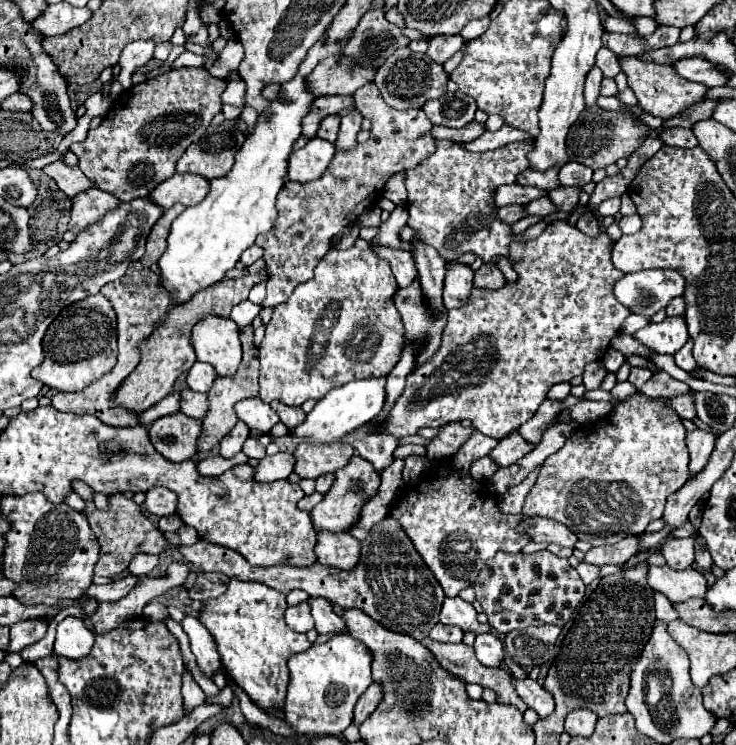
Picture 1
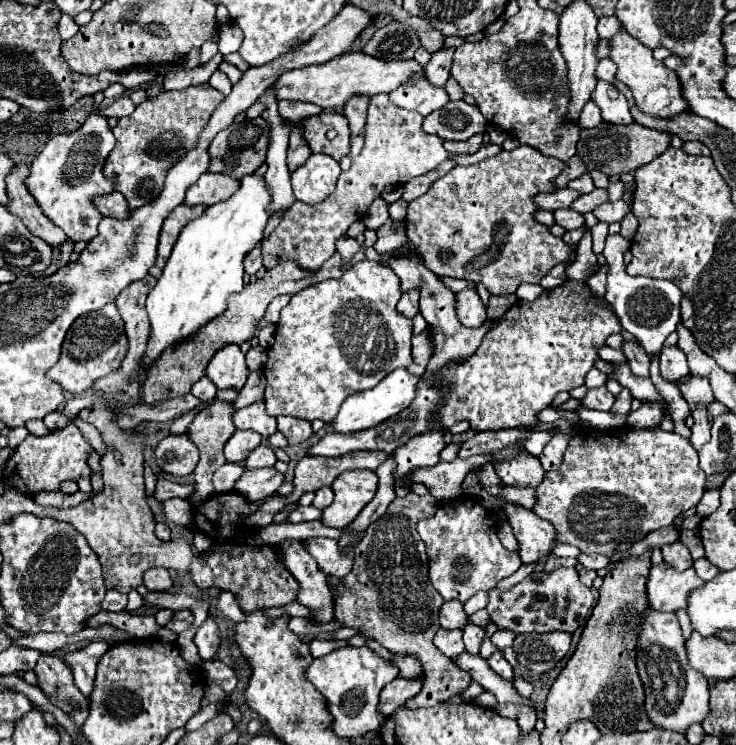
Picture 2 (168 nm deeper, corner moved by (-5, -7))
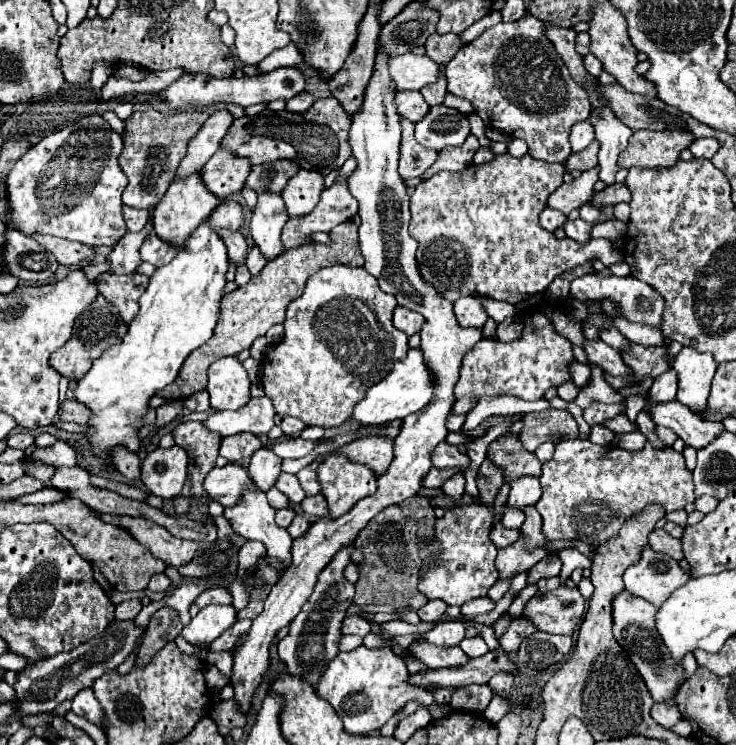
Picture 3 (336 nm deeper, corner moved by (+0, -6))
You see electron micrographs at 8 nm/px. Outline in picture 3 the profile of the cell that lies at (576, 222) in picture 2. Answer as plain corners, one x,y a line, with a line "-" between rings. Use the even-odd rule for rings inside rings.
574,220
574,222
566,222
564,224
564,230
566,230
566,236
568,238
572,238
572,240
576,240
578,244
586,244
586,242
590,242
590,232
592,232
592,224
588,224
588,222
584,222
584,220

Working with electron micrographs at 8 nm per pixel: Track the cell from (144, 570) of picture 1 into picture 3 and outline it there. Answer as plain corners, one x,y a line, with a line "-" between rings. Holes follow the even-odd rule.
156,574
156,576
152,576
152,580
148,584
148,590
152,590
152,592
164,592
164,590
170,588
170,584
172,582
168,580
166,574

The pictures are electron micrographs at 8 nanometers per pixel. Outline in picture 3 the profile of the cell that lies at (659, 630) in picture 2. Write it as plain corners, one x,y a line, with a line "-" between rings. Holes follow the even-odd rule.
622,590
618,596
614,596
614,604
612,604
612,612
614,612
614,626
612,626
612,634
618,640
618,644
626,650
626,654
630,656
632,664
638,668
638,672
642,674
654,702
662,702
666,700
678,686
678,682
682,680
682,668
672,668
672,660
670,654
666,650
666,646
662,644
662,638
656,632
656,606
652,606
650,602

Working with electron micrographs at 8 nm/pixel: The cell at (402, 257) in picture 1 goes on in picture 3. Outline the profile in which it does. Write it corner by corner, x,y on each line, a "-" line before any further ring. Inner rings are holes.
398,306
394,310
394,326
398,330
406,332
406,336
418,334
422,330
422,324
424,324
424,320
422,320
420,314
416,314
416,312
408,310
408,308
402,308
402,306

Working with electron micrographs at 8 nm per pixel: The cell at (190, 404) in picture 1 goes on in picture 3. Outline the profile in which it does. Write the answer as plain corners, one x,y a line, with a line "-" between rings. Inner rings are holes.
66,398
66,400
60,404
58,414
60,414
60,420
64,420
64,422
86,424
86,420
88,420
88,410
86,410
86,406
78,406
78,402
76,402
76,400
70,400
70,398

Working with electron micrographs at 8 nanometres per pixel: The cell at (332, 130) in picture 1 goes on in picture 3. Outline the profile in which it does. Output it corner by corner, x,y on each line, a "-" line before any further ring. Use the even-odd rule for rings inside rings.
322,98
316,100
304,114
292,114
288,110
272,112
264,110
258,116
244,116
232,122
228,134
222,140
222,148
232,150
238,156
248,156
252,164
264,164
274,160
296,160
306,170
326,170
342,166
350,158
348,130
350,114
338,104
338,100

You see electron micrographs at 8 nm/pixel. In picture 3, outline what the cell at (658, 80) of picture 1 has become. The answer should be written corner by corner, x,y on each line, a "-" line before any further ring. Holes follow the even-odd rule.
602,2
596,4
592,8
592,18
588,22
588,34
590,34
590,52
604,64
604,70
610,72
626,90
636,92
636,94
644,94
644,96
656,96
654,94
654,86
642,78
640,74
636,74
634,66
636,66
636,48
632,46
630,38
628,38
628,30
626,30
626,18
622,16
622,12
618,12
610,2

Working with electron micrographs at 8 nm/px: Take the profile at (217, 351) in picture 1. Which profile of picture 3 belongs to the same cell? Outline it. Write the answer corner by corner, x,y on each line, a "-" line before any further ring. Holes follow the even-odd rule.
234,356
216,360
208,368
208,394
214,410
236,410
250,400
250,378

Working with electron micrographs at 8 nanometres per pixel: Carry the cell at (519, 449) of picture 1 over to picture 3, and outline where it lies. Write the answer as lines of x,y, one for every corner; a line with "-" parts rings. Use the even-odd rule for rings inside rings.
524,476
510,486
508,506
524,510
526,506
534,506
540,500
540,482
538,478

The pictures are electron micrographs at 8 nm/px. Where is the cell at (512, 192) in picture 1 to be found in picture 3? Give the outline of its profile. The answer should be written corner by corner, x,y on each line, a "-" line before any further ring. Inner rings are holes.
598,168
584,170
580,178
574,178
570,184
562,184
558,190
550,194
548,206
554,210
560,210
562,214
570,214
572,210
584,206
592,196
592,186
598,180

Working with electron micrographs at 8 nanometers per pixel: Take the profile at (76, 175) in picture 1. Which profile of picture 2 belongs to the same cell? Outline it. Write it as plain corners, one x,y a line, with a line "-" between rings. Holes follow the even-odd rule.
119,191
107,193
107,195
103,195
103,197
95,197
95,207
97,207
99,213
105,215
105,217
123,219
123,217
127,217
127,213
129,213
127,201
125,201
125,197
123,197

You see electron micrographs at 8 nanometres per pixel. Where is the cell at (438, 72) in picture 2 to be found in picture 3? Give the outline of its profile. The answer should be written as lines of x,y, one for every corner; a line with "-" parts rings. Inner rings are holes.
438,78
436,84
430,84
430,86
424,86
420,90
420,94
424,96
424,100
430,104
430,106
438,106
444,102
444,96
446,96
446,78

